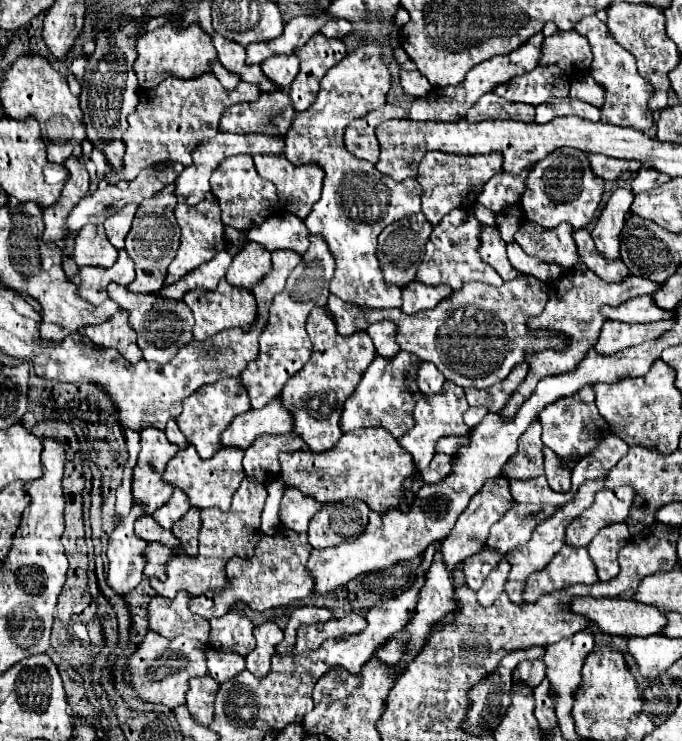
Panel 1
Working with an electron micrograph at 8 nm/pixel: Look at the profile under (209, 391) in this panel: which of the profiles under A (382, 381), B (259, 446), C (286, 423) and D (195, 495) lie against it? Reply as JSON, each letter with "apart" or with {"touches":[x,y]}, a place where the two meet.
{"A":"apart","B":"apart","C":{"touches":[230,423]},"D":{"touches":[200,455]}}

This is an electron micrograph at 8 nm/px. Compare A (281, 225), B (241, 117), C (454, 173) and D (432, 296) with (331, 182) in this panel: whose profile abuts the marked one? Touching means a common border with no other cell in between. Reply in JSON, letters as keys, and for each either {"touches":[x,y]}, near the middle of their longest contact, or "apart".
{"A":{"touches":[307,228]},"B":{"touches":[290,123]},"C":{"touches":[422,192]},"D":{"touches":[401,297]}}

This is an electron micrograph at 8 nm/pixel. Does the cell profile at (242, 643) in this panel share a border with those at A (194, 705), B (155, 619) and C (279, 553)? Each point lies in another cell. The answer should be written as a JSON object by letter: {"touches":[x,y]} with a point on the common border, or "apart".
{"A":"apart","B":{"touches":[209,631]},"C":{"touches":[221,614]}}

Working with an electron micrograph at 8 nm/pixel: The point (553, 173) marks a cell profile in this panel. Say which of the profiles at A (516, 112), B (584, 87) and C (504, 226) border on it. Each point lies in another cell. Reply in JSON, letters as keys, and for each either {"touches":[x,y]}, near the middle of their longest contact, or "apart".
{"A":"apart","B":"apart","C":{"touches":[522,209]}}

